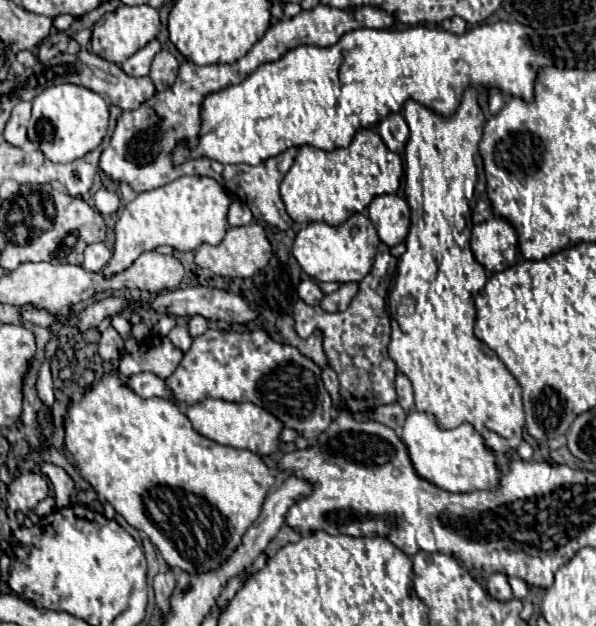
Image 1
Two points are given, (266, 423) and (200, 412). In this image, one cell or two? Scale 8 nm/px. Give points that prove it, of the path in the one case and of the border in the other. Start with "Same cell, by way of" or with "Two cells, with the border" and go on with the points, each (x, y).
Same cell, by way of (230, 434)

